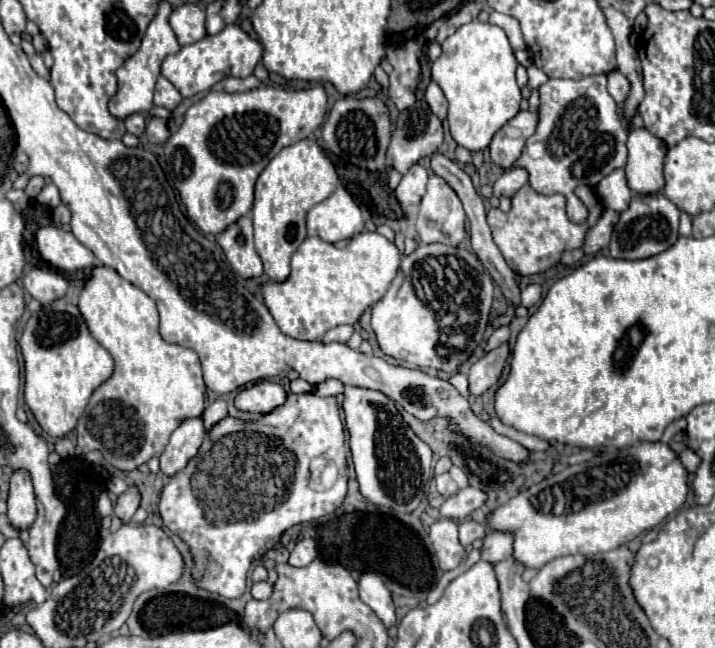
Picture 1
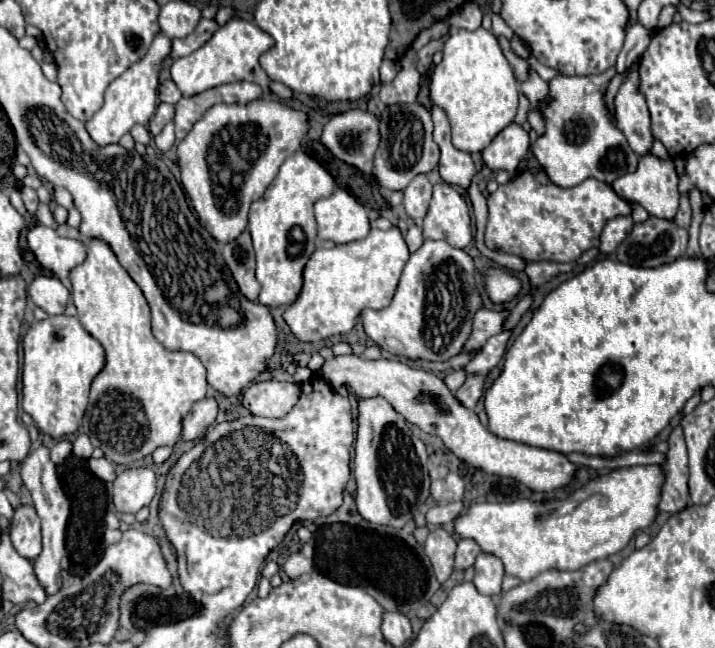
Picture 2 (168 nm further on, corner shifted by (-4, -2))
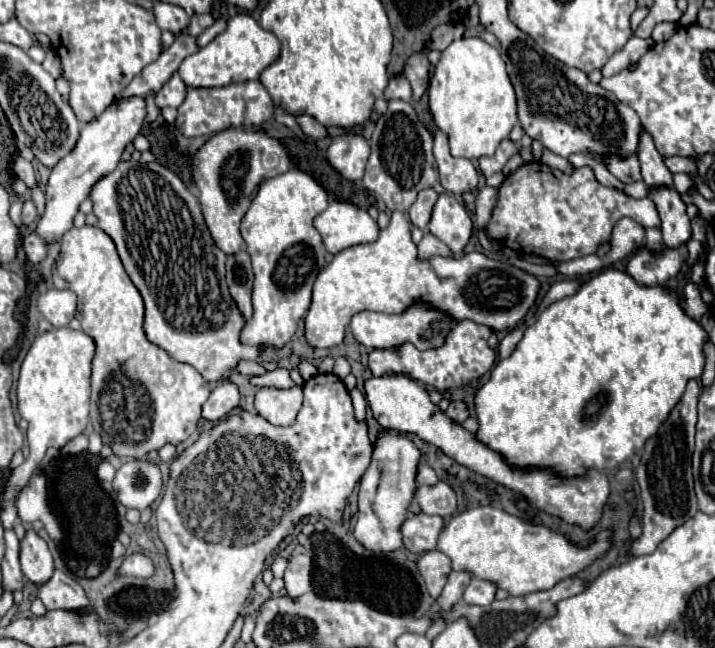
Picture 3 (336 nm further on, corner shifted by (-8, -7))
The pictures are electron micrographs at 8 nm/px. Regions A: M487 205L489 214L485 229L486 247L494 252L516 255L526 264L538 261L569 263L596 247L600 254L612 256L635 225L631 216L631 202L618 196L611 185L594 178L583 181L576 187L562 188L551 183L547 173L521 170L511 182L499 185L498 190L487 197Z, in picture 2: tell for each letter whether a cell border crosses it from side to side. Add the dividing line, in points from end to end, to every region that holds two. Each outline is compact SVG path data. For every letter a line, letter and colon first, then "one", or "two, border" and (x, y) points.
A: two, border (630, 216), (618, 215), (610, 219), (600, 231), (598, 238), (599, 247)

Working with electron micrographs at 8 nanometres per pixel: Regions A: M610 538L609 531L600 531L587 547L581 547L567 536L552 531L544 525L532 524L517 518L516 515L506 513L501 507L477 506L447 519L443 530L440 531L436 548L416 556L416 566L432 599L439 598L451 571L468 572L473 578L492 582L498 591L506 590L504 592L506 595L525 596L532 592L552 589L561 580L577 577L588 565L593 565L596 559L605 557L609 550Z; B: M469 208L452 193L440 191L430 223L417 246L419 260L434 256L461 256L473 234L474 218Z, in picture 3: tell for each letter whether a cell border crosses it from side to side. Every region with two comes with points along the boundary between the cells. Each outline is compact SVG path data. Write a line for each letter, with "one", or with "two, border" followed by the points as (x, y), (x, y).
A: two, border (434, 549), (438, 549), (449, 559), (452, 570)
B: two, border (426, 230), (435, 235), (450, 250), (451, 254)

